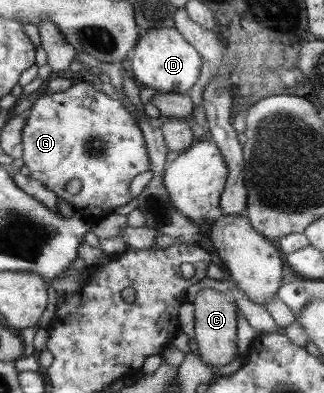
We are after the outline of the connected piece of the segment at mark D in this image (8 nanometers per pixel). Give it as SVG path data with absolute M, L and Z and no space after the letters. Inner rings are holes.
M160 27L145 31L134 46L132 74L141 87L150 87L160 94L186 94L198 81L204 63L196 49L172 27Z

